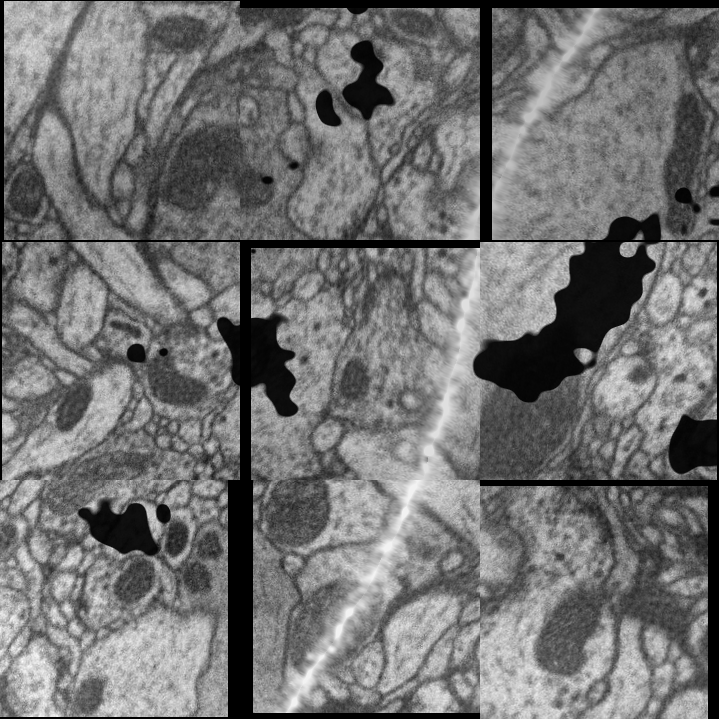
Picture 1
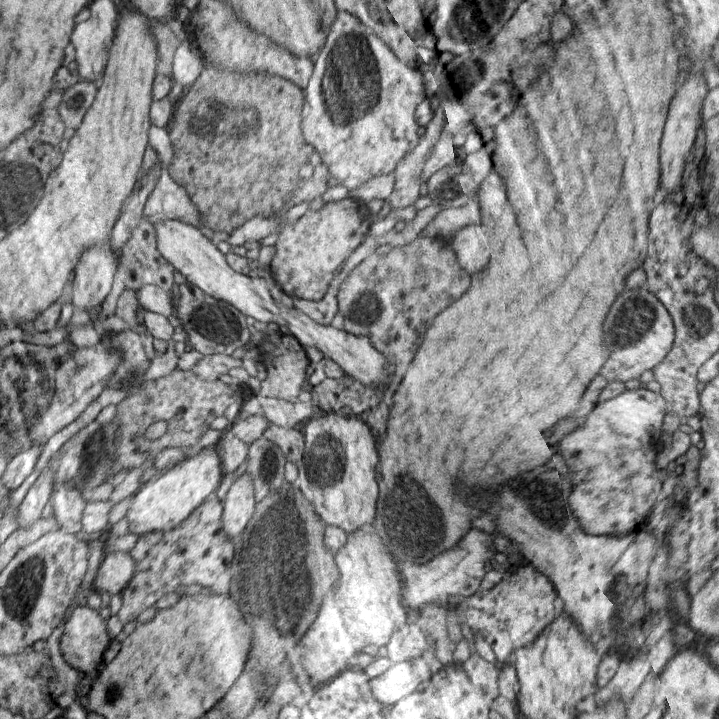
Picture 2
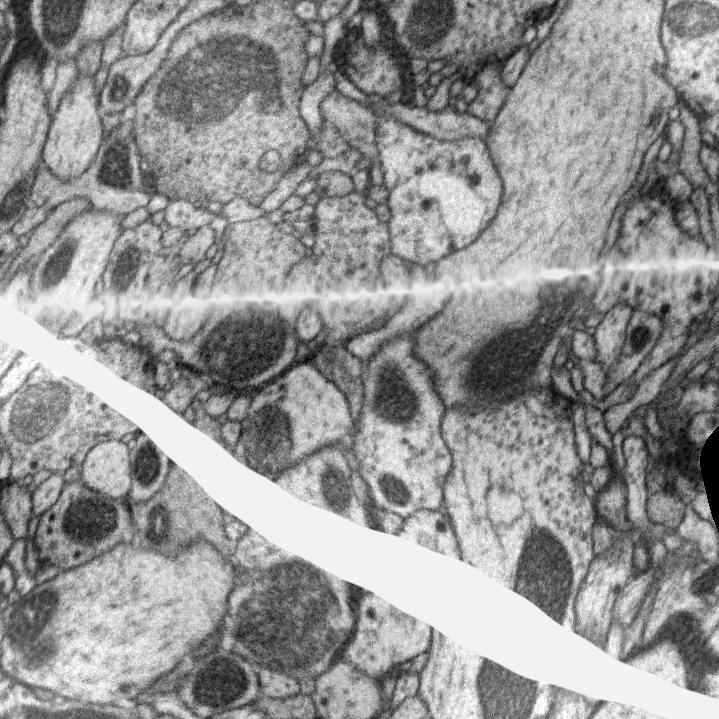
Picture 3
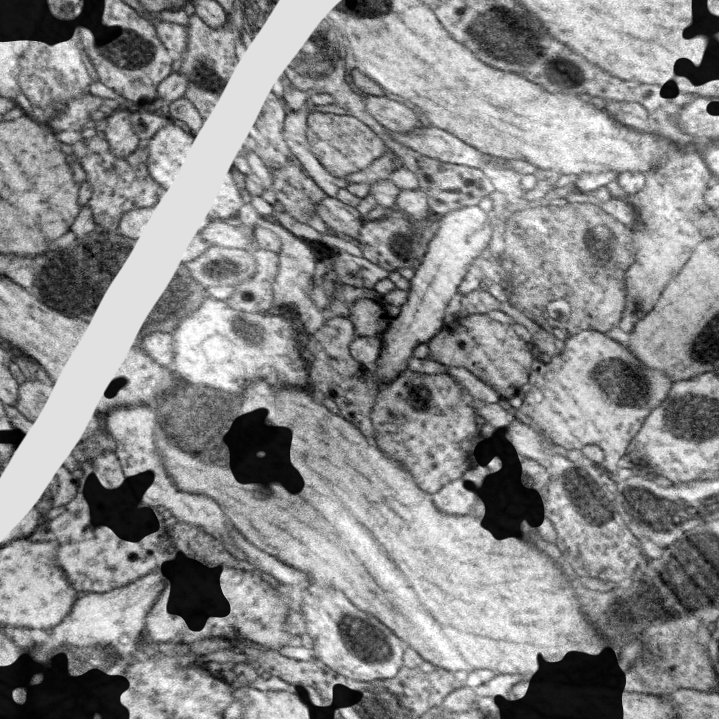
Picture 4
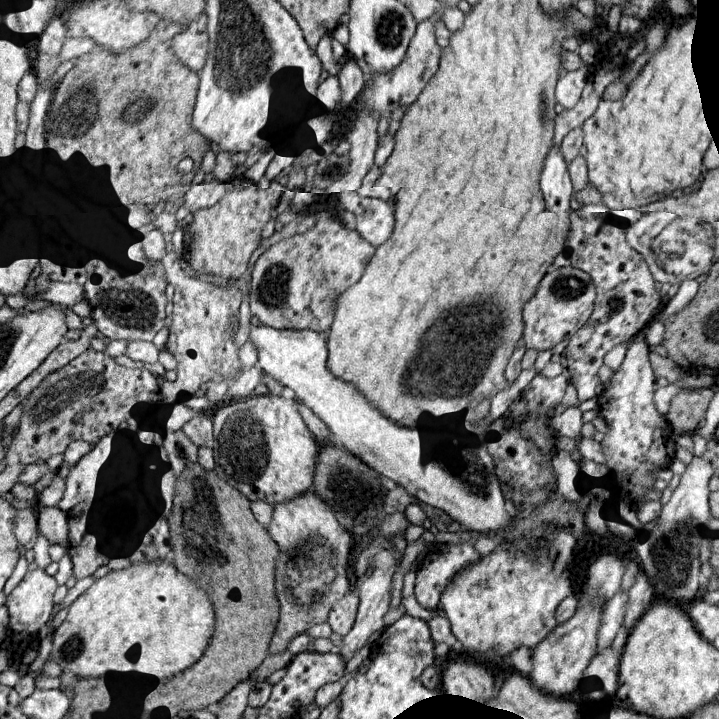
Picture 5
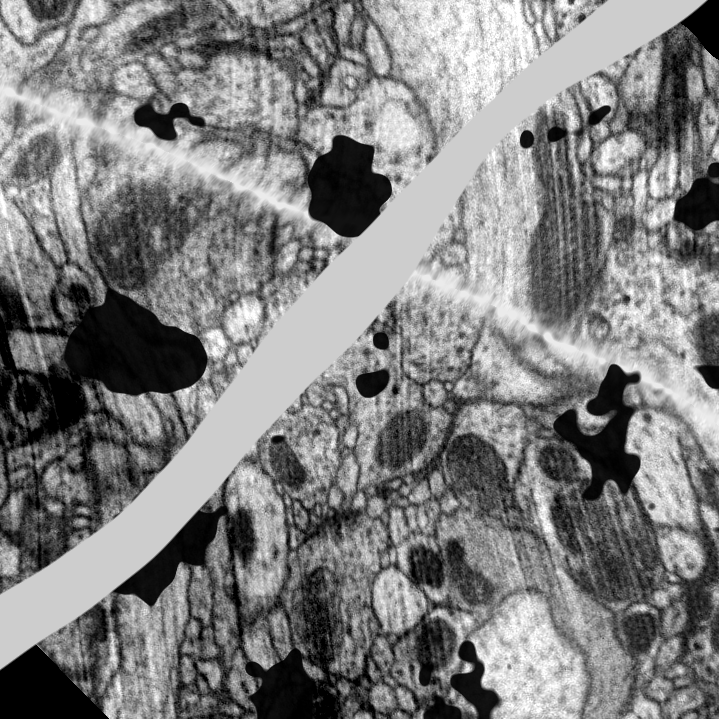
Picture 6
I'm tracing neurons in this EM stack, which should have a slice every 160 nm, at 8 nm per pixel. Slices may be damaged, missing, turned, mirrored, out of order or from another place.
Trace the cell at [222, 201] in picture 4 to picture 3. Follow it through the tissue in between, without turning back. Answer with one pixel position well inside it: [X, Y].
[107, 468]

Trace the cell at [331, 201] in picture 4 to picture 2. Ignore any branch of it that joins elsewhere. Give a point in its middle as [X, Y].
[213, 365]

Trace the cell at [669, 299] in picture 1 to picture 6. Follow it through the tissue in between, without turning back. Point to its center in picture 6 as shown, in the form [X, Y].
[602, 93]

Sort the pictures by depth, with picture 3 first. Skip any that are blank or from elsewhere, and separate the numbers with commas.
3, 6, 1, 5, 2, 4

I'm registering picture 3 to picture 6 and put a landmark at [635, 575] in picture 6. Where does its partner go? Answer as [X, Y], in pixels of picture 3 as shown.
[281, 661]

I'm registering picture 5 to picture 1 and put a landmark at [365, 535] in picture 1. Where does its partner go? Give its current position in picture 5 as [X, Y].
[310, 463]

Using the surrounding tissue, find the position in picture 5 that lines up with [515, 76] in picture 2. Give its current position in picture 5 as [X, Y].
[416, 91]

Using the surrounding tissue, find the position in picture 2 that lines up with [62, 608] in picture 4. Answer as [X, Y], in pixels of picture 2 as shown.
[574, 647]

